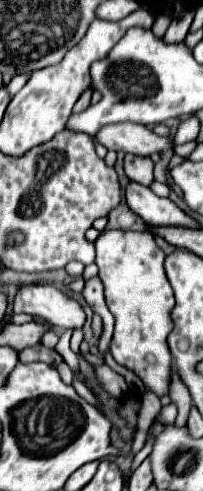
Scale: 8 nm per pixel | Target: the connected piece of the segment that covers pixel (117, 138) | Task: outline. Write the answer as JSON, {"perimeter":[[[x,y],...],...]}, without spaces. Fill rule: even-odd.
{"perimeter":[[[121,122],[109,124],[95,134],[95,142],[107,146],[107,150],[115,152],[131,152],[137,156],[151,156],[155,152],[173,150],[173,142],[169,138],[157,136],[143,124]]]}

